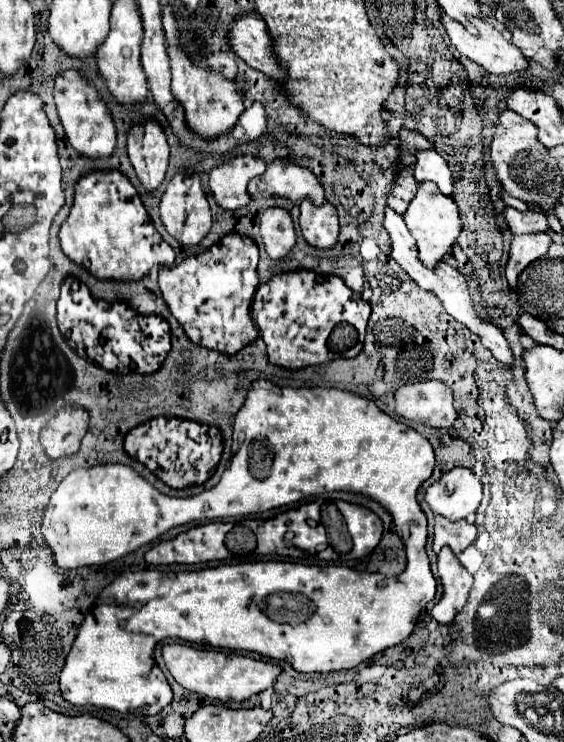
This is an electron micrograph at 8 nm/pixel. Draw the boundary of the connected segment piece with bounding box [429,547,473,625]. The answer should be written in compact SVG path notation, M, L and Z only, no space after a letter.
M449 547L441 549L437 565L443 583L443 597L431 607L429 613L433 615L433 619L437 619L437 623L449 625L467 601L469 589L473 587L473 575L459 563Z

